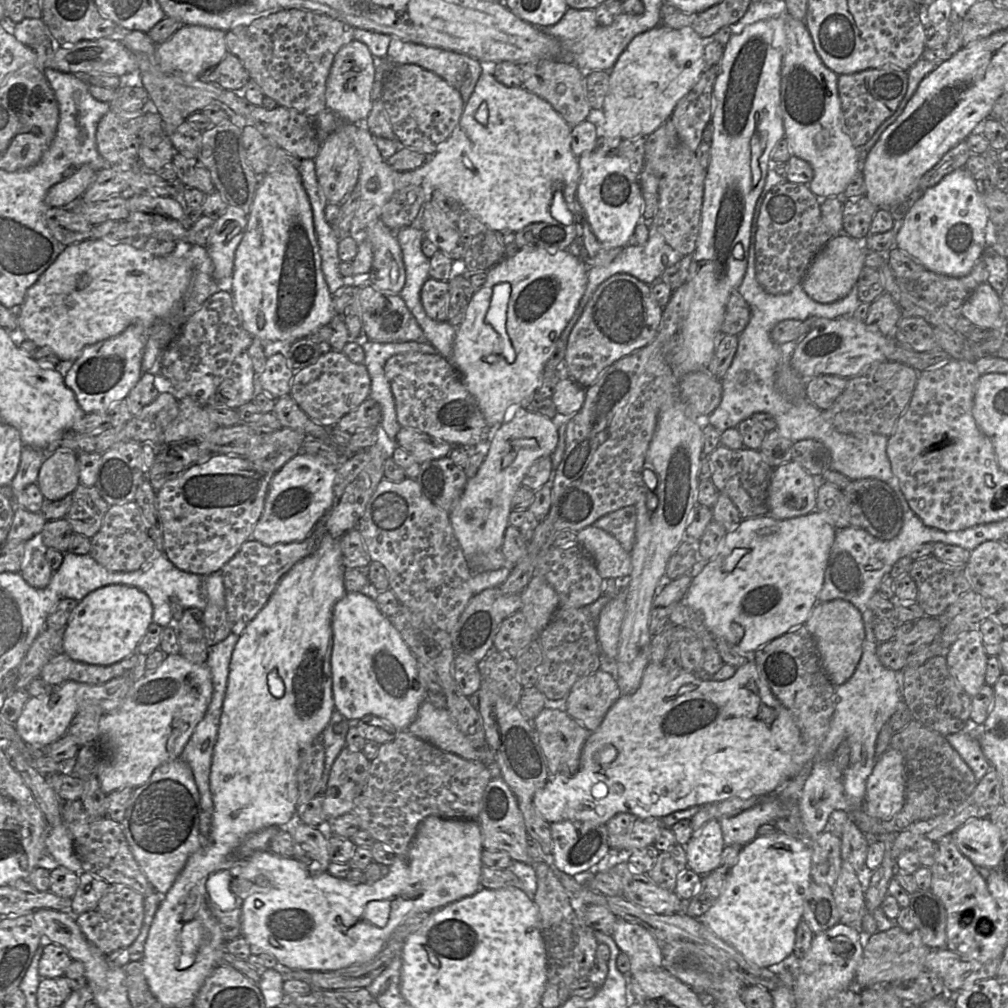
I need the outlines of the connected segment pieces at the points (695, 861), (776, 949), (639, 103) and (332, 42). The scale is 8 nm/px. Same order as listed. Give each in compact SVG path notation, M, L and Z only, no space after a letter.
M711 819L686 844L687 868L700 876L714 871L725 847L720 821Z
M781 831L757 836L742 847L737 863L724 878L719 898L698 919L734 947L749 964L777 969L770 966L781 964L793 953L796 927L802 920L811 880L809 842Z
M659 25L634 37L610 70L609 89L603 104L605 123L600 135L621 140L647 137L670 118L678 102L695 86L705 70L702 37L693 29Z
M301 9L278 10L276 12L272 12L258 17L248 24L238 26L237 28L226 32L226 45L228 52L231 52L233 55L237 56L241 60L244 67L249 73L250 79L259 86L263 94L267 97L274 99L279 106L293 108L308 117L315 117L318 113L326 109L326 81L329 75L331 65L333 63L333 59L336 53L352 40L354 40L354 27L352 27L351 25L323 13L317 13Z

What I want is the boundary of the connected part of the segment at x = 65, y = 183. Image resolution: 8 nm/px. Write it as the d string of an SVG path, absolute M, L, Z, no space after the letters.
M81 165L68 178L52 186L46 194L45 202L49 207L63 207L82 196L95 180L97 172L89 165Z

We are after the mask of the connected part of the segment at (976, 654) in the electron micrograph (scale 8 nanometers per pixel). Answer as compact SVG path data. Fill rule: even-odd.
M978 628L970 629L945 651L948 668L956 682L974 697L985 684L988 655Z

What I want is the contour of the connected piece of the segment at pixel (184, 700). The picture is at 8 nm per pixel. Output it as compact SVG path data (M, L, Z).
M180 653L165 657L151 674L142 676L127 693L122 704L99 721L99 740L105 744L106 759L97 764L97 777L105 794L123 788L144 785L161 765L178 759L189 742L195 728L204 718L211 703L213 683L207 664L194 664Z

